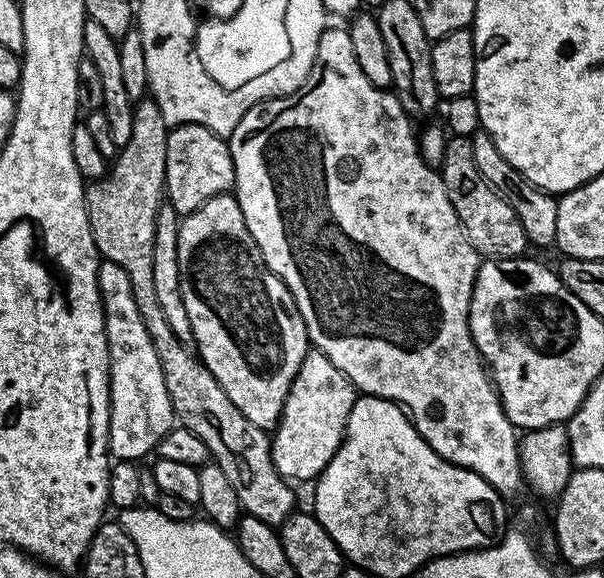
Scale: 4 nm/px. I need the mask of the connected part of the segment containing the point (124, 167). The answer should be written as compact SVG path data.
M144 96L134 103L133 132L129 136L129 144L125 144L116 153L109 169L102 178L92 181L87 186L87 211L89 212L89 228L93 232L95 246L106 261L125 268L129 276L129 284L133 288L133 296L137 300L137 308L141 312L141 320L153 340L153 348L157 348L157 356L161 360L161 372L165 376L165 388L169 388L169 400L175 409L175 417L189 432L201 436L205 440L205 448L209 448L211 458L225 472L225 477L233 483L237 492L243 514L257 516L257 520L265 520L265 524L276 528L282 527L283 521L290 514L296 513L295 494L292 483L282 478L273 464L271 455L271 438L268 431L257 428L253 420L245 420L245 416L225 396L225 388L217 384L213 372L194 353L189 351L188 343L177 340L173 336L173 328L169 328L169 320L165 320L165 312L161 312L161 303L157 301L157 291L153 280L153 242L157 232L157 212L165 205L165 144L169 127L165 124L165 116L161 116L161 108L150 98Z

